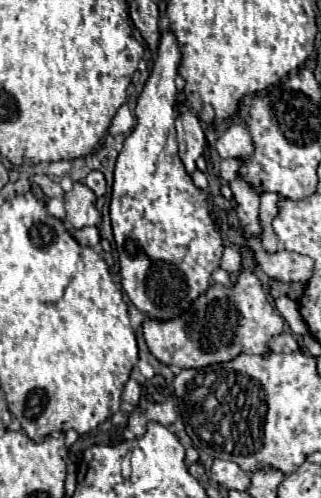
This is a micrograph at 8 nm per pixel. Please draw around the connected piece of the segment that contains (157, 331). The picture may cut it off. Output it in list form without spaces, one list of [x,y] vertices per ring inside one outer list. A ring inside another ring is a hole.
[[[243,271],[237,279],[237,285],[233,289],[223,285],[211,285],[205,295],[201,295],[191,309],[187,309],[181,317],[173,321],[151,321],[145,319],[143,333],[149,351],[165,365],[177,365],[181,369],[201,369],[213,363],[223,363],[239,353],[253,353],[253,355],[267,355],[269,353],[269,341],[271,337],[283,333],[283,317],[275,311],[275,307],[269,301],[267,291],[263,289],[261,281],[253,271]]]

